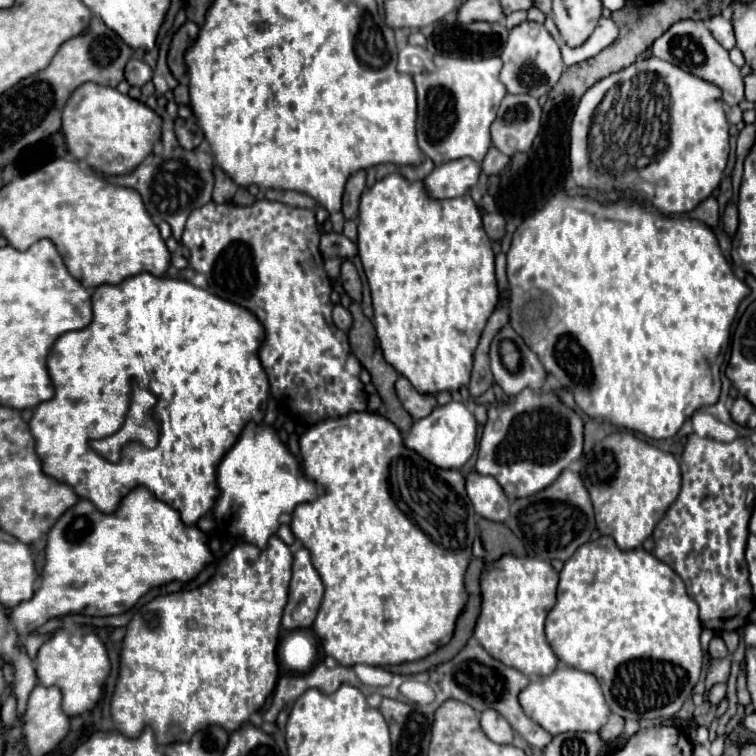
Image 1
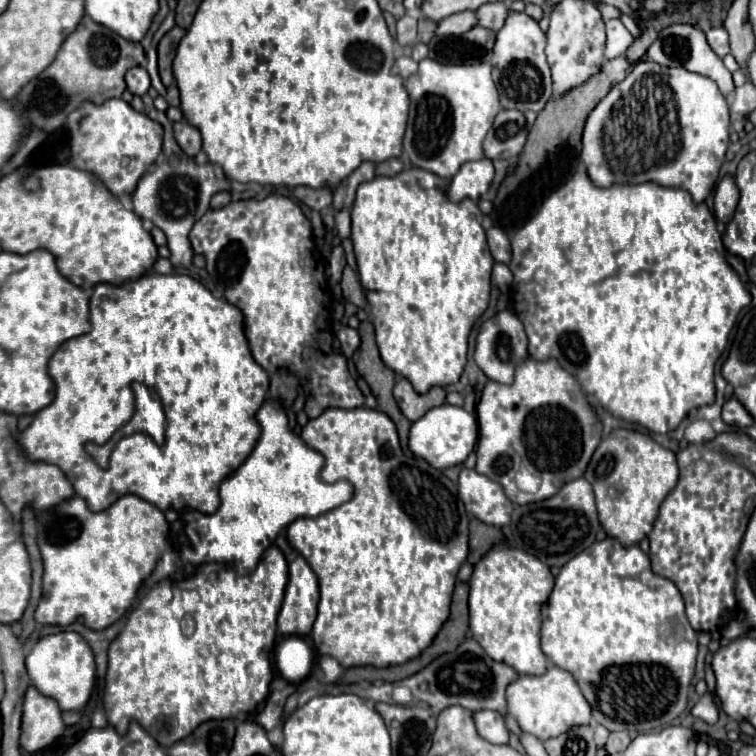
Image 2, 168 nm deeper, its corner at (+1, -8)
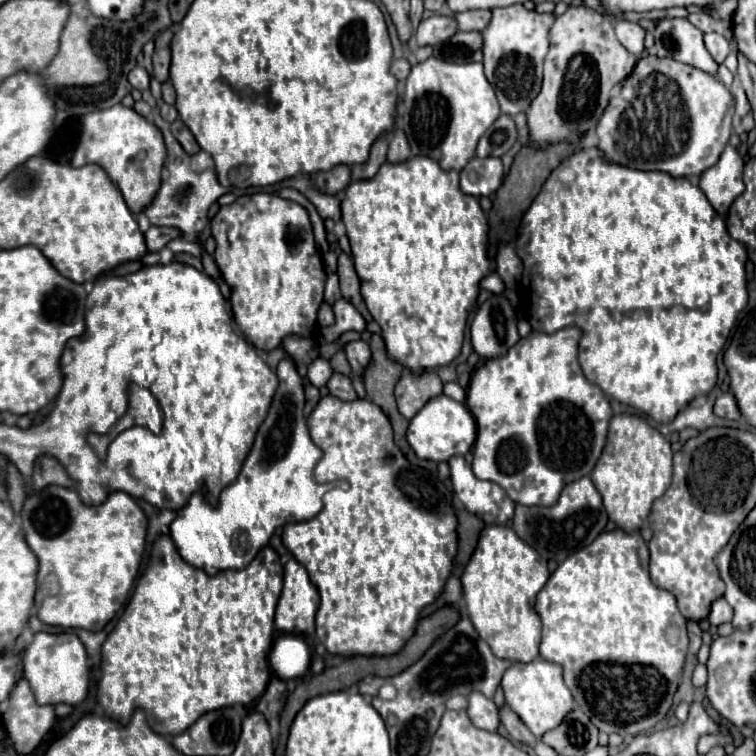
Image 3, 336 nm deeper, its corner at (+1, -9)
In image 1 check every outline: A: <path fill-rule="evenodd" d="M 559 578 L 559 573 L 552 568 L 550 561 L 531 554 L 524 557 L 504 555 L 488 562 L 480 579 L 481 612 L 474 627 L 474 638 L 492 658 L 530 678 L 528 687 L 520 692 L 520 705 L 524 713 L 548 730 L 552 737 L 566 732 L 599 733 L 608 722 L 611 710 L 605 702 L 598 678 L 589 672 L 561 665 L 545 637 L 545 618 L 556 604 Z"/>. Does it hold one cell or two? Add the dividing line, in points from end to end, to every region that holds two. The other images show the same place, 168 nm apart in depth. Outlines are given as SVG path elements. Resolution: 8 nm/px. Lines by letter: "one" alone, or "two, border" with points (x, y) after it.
A: two, border (560, 664), (549, 674), (530, 678)

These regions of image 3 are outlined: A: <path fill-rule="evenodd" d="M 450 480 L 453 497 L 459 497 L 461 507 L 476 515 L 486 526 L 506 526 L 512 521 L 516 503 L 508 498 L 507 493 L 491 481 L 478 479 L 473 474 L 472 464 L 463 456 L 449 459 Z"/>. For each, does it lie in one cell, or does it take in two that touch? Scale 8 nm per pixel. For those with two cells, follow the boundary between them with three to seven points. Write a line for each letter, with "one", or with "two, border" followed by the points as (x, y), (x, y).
A: one

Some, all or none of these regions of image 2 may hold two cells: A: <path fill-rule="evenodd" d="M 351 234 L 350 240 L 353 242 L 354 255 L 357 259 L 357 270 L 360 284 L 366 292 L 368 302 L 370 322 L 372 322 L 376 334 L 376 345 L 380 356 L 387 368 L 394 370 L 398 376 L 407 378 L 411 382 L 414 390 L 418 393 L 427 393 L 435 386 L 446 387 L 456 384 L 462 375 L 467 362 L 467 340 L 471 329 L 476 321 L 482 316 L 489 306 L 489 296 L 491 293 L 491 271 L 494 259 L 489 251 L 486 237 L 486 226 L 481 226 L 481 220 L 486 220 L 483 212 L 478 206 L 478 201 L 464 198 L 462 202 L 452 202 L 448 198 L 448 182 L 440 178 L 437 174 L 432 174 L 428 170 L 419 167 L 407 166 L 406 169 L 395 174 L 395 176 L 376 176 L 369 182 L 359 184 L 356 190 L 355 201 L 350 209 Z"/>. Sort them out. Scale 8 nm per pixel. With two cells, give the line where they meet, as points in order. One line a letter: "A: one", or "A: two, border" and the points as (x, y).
A: one

